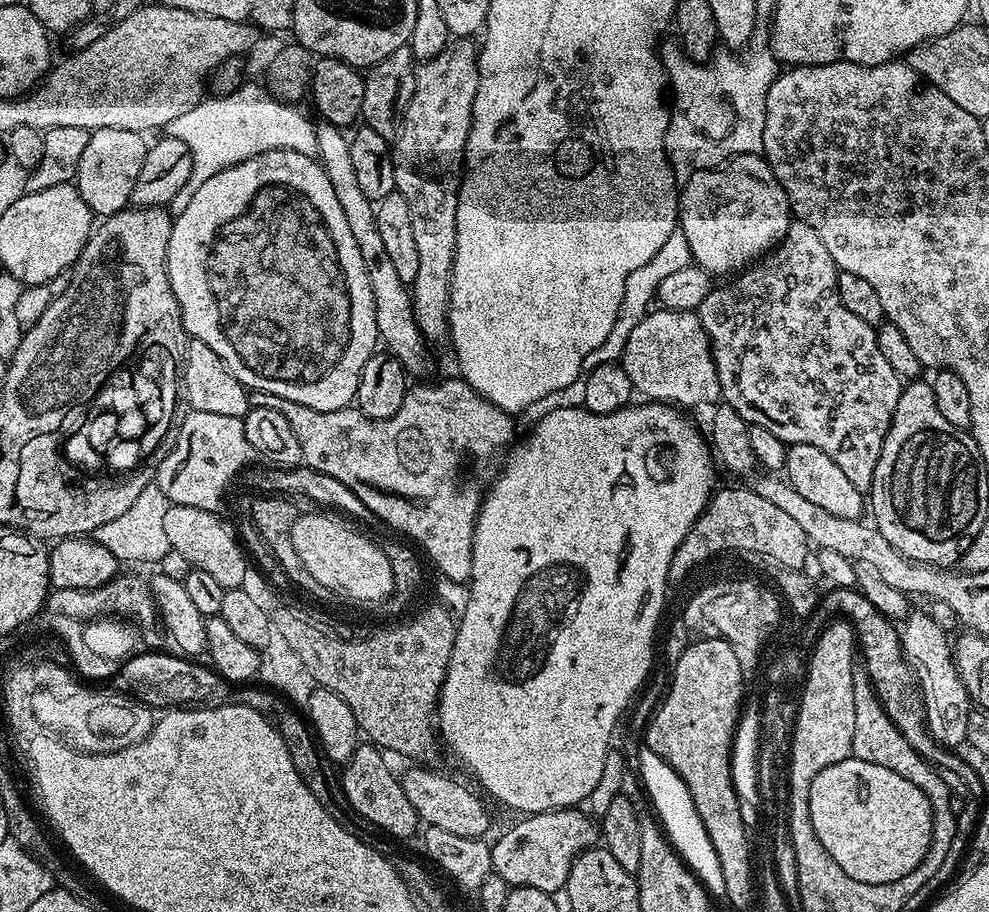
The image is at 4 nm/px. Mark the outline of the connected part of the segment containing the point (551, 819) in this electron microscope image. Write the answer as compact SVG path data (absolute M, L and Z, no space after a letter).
M579 807L559 808L553 812L533 812L525 815L513 828L508 828L500 836L497 844L491 845L492 870L495 875L502 877L511 887L533 888L543 892L559 893L567 885L568 875L572 869L572 863L579 858L587 848L593 847L598 840L598 828L592 825L588 816L580 813Z

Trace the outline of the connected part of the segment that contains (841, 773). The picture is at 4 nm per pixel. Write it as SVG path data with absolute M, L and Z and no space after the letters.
M849 758L826 766L826 770L810 782L808 809L814 834L818 834L818 842L826 846L826 854L830 854L850 878L858 878L858 882L878 884L905 877L926 858L931 844L932 807L926 794L922 794L914 782L906 782L902 774L894 774L894 770L886 770L886 766L874 766L874 762Z

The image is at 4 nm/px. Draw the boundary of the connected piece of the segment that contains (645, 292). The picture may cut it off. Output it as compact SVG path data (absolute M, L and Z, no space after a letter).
M677 228L673 231L669 238L666 238L665 244L646 262L643 266L638 266L633 273L628 274L625 283L625 289L622 292L621 305L618 306L618 315L614 318L613 329L610 330L602 346L595 347L590 354L586 354L583 359L584 369L588 371L596 368L598 365L611 364L619 361L623 355L626 346L626 341L630 338L631 331L634 330L638 323L642 322L642 318L648 315L651 304L655 299L656 288L664 278L673 275L673 273L693 265L693 258L682 230Z

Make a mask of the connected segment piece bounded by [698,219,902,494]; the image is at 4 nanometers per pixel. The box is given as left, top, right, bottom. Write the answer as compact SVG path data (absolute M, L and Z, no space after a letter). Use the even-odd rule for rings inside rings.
M793 219L786 234L779 244L768 252L766 258L745 268L735 278L729 279L728 281L732 280L729 284L724 284L721 288L720 285L714 286L710 290L698 309L698 315L702 322L702 330L706 330L708 341L712 344L712 357L716 363L723 403L738 410L738 414L742 414L742 418L747 424L763 426L765 430L770 430L770 434L774 434L774 438L778 438L786 445L818 446L818 450L822 450L822 454L830 454L830 458L834 458L836 465L842 469L842 474L846 474L846 478L850 478L850 482L854 482L858 491L868 494L872 491L874 466L878 466L878 454L882 454L882 442L890 430L892 415L898 406L902 380L896 375L890 362L886 362L882 350L878 350L876 328L862 322L862 318L850 314L850 310L846 310L846 306L842 306L842 298L838 298L838 290L836 289L837 271L834 258L830 258L830 250L826 250L822 238L818 238L818 230L814 230L814 226L810 226L806 222Z

